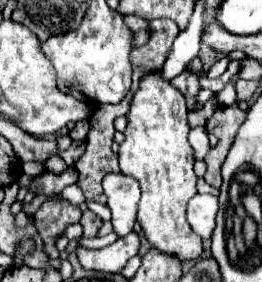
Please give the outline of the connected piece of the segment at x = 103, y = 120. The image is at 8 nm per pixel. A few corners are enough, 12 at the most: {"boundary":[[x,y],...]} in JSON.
{"boundary":[[118,104],[92,112],[86,152],[74,164],[88,202],[106,204],[102,176],[118,172],[112,152],[114,120],[130,108]]}

